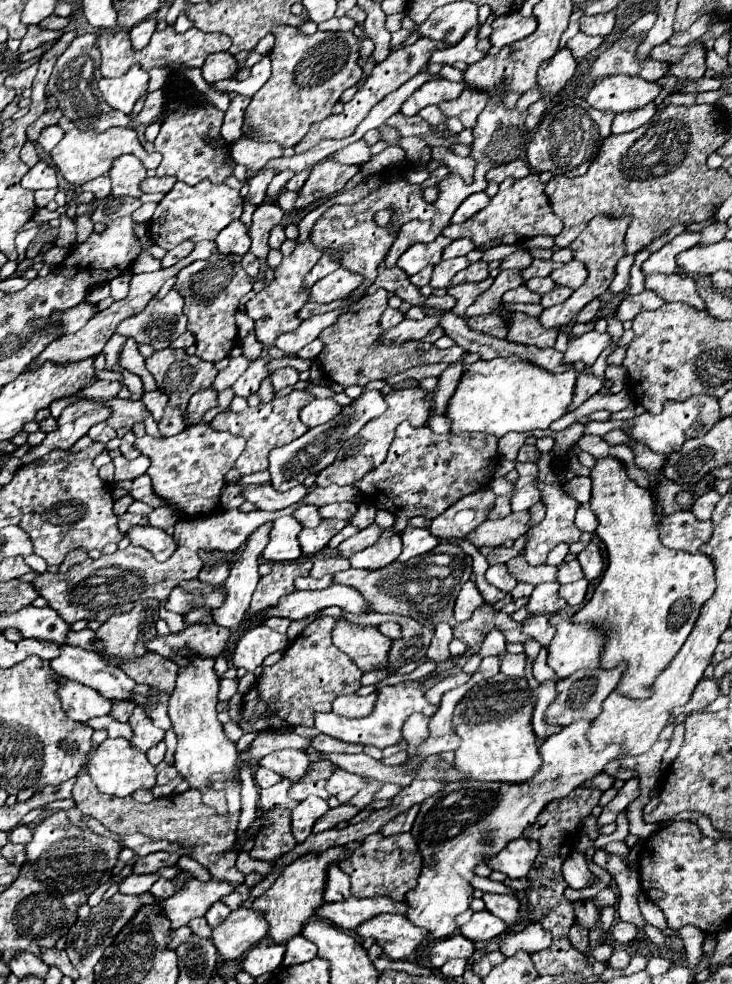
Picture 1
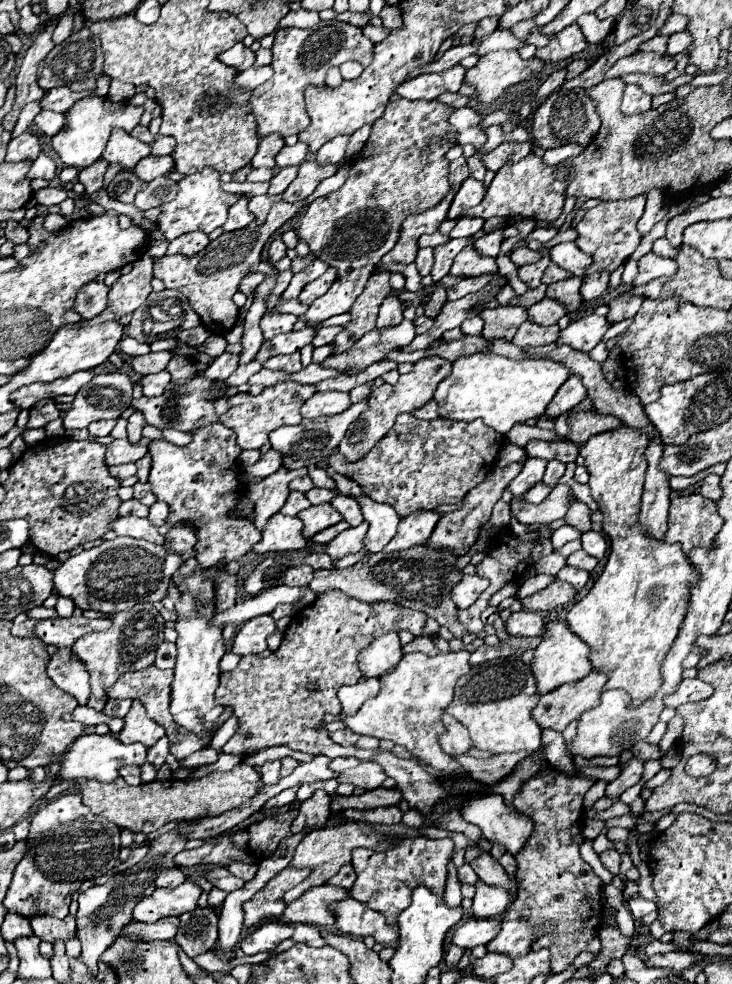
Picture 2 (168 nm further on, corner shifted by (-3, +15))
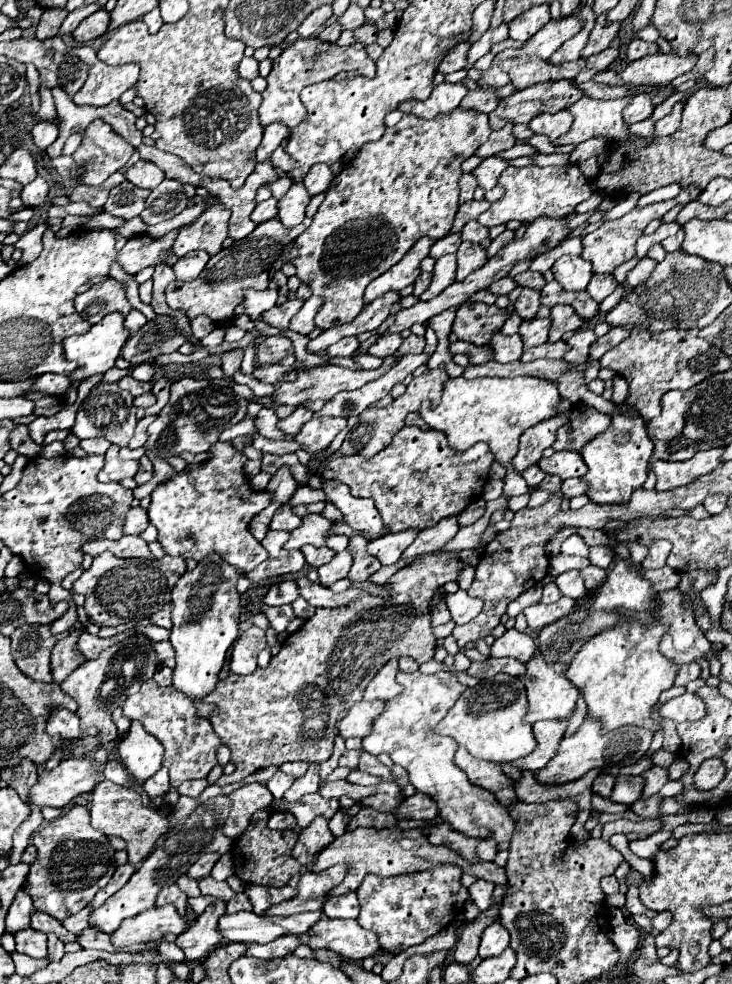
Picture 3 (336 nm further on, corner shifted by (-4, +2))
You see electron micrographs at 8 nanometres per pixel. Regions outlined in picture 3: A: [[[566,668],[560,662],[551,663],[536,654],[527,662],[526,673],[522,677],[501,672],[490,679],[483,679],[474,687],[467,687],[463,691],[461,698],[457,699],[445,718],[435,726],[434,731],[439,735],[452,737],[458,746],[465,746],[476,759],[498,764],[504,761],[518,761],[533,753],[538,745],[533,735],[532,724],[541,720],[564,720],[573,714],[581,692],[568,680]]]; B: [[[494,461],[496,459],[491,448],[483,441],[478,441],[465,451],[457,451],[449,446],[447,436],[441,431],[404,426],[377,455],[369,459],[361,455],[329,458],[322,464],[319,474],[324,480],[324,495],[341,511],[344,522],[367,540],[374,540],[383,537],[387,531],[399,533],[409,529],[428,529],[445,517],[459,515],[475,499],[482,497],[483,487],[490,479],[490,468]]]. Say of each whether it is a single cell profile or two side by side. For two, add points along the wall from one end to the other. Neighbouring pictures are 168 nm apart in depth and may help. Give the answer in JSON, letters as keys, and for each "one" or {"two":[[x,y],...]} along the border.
{"A":{"two":[[521,677],[527,700],[527,710],[523,719],[530,725]]},"B":{"two":[[324,480],[339,480],[348,486],[353,496],[368,497],[387,530]]}}

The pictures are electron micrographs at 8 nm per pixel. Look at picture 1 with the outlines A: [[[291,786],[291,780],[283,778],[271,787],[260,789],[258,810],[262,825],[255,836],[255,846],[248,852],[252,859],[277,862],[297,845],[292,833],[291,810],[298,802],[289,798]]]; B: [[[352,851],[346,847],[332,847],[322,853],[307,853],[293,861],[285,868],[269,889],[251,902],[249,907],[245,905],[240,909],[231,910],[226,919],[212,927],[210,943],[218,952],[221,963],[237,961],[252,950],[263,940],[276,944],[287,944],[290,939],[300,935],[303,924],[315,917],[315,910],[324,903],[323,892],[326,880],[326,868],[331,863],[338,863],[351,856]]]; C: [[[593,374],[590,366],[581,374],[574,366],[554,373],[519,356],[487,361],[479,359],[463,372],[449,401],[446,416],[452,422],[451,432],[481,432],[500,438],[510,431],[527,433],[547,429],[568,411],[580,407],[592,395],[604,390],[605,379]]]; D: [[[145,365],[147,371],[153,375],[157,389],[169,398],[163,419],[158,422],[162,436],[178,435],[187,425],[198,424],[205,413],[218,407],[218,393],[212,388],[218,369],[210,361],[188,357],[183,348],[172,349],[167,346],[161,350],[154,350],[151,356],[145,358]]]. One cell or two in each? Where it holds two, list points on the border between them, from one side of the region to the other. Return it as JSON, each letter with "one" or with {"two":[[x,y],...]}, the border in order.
{"A":{"two":[[290,810],[288,808],[275,807],[259,813]]},"B":{"two":[[249,907],[256,910],[264,919],[266,924],[265,936],[267,938]]},"C":{"two":[[580,374],[576,379],[568,410]]},"D":{"two":[[211,388],[198,390],[188,400],[184,416],[187,424]]}}

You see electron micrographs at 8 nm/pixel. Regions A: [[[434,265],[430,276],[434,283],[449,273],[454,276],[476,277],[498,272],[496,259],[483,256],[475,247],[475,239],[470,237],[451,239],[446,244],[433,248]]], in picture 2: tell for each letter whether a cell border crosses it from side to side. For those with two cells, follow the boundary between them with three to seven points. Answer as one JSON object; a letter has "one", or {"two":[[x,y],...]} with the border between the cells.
{"A":{"two":[[468,239],[453,259],[449,272]]}}

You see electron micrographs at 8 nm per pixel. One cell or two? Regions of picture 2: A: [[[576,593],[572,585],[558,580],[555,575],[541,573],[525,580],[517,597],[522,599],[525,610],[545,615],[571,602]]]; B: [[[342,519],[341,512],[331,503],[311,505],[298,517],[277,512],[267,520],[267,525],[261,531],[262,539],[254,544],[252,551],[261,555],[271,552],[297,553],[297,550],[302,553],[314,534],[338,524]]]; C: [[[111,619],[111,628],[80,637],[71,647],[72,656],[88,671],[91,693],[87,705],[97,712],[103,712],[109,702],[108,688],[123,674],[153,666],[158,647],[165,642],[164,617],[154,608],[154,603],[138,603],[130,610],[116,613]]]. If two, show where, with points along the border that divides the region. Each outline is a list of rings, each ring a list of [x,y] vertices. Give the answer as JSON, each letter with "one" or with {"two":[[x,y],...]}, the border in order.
{"A":{"two":[[557,579],[539,590],[522,599]]},"B":{"two":[[296,517],[302,522],[301,533],[309,540]]},"C":"one"}

